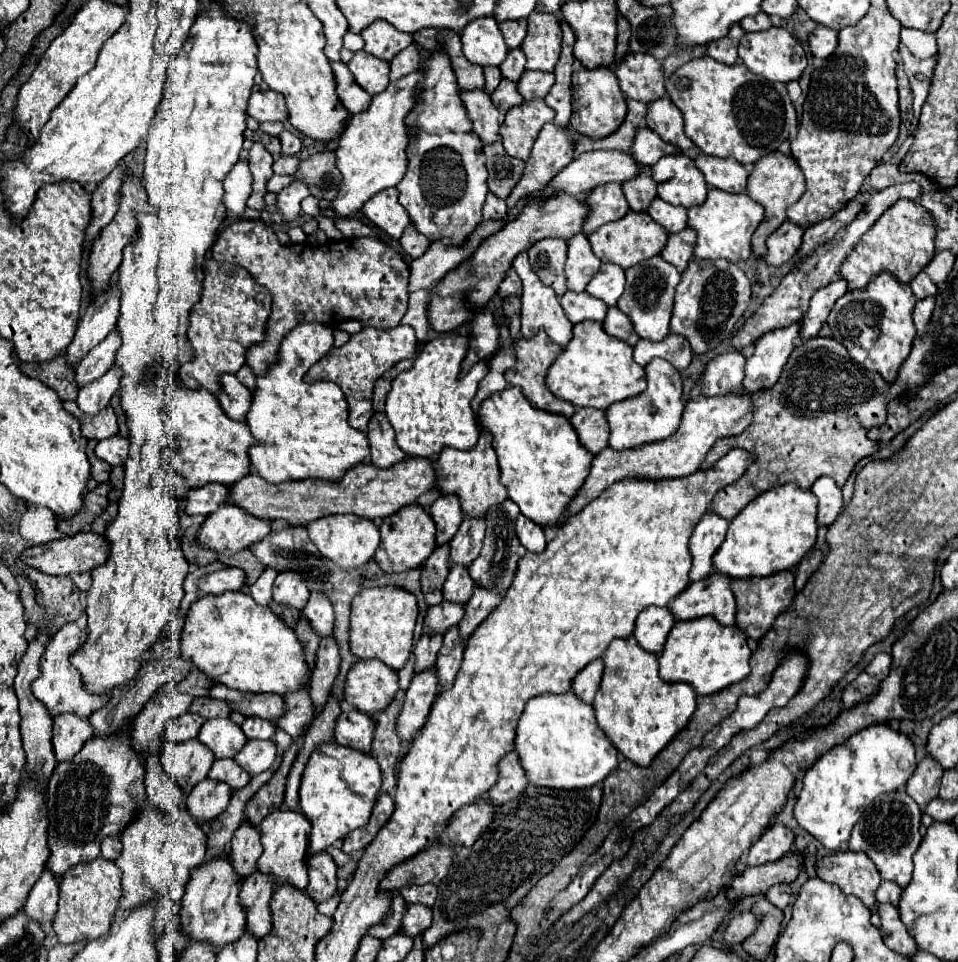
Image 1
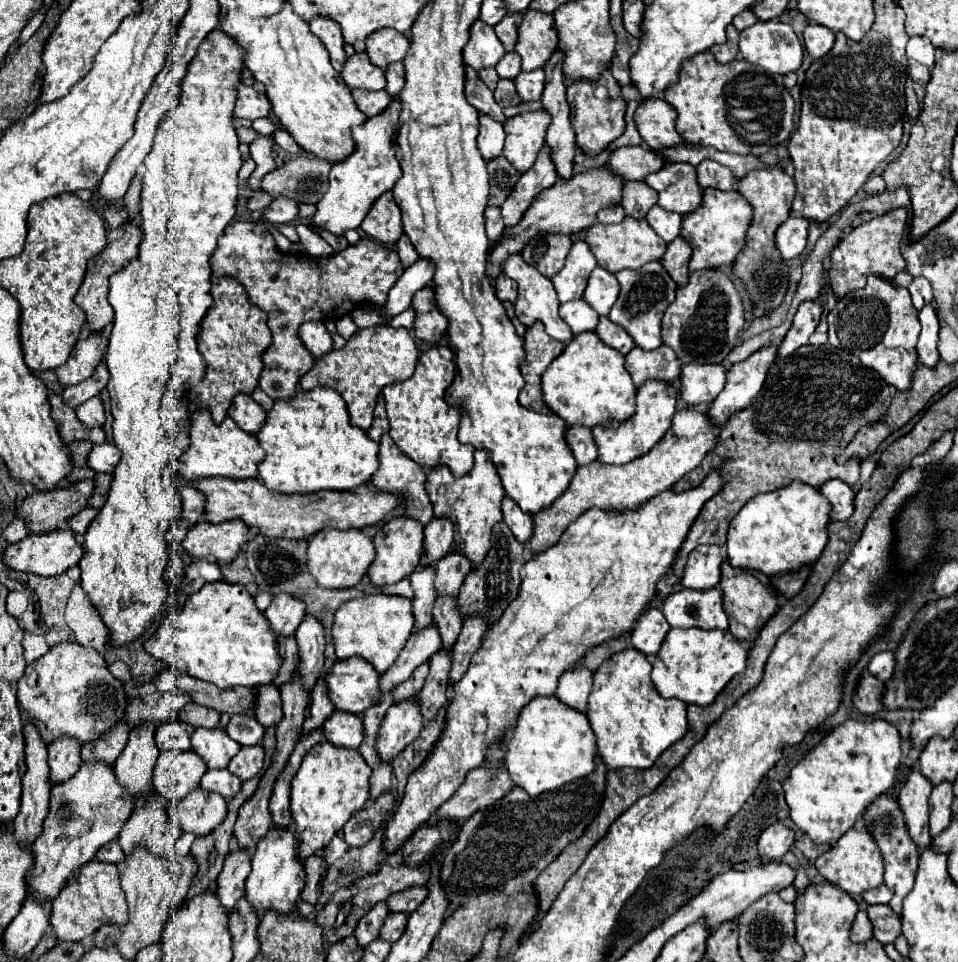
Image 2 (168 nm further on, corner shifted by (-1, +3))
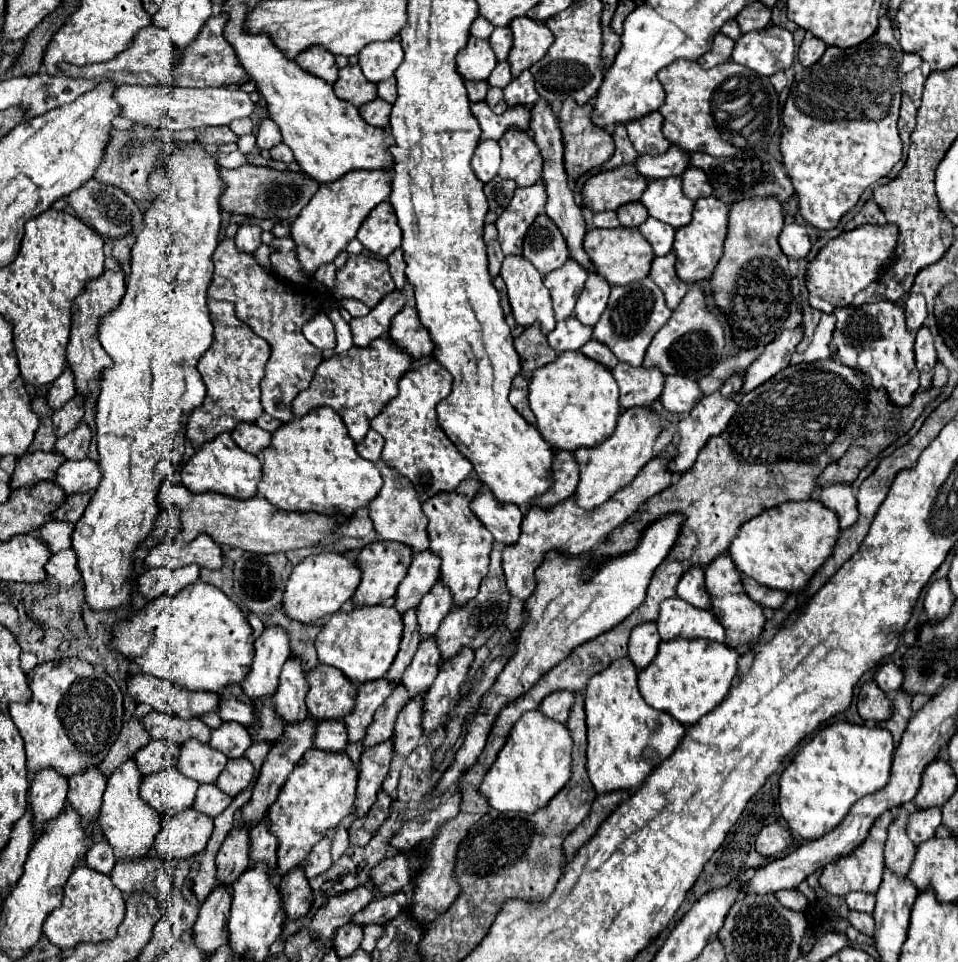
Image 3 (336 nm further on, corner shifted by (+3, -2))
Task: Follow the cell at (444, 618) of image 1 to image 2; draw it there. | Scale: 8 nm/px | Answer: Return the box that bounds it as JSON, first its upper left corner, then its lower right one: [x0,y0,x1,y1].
[381,624,441,692]

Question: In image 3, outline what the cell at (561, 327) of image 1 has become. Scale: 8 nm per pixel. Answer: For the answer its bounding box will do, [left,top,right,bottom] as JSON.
[499,255,555,333]

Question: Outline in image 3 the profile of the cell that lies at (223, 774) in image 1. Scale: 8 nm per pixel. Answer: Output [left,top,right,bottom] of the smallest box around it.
[193,785,233,817]

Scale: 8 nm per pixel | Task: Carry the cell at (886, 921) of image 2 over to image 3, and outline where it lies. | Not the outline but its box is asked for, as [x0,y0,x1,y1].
[849,911,875,935]

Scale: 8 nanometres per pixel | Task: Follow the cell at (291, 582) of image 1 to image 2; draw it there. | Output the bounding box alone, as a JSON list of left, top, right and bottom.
[263,594,305,640]

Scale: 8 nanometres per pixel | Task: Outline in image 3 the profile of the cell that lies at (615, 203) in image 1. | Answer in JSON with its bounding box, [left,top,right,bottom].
[593,211,619,229]

